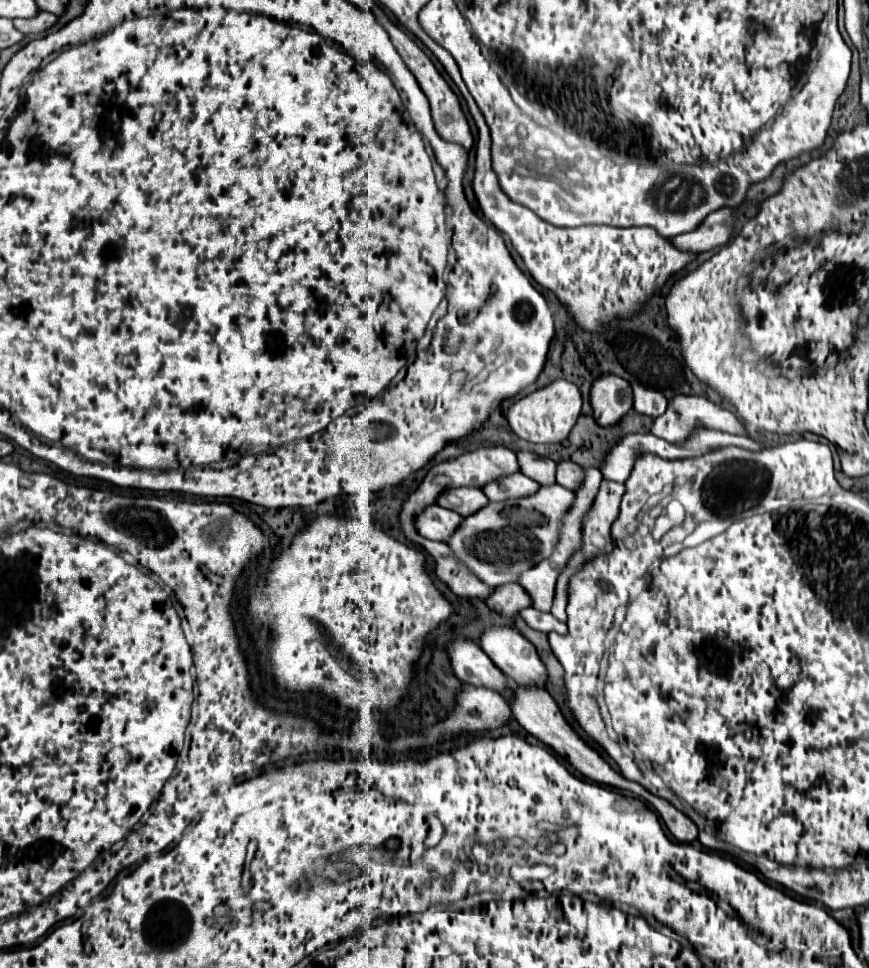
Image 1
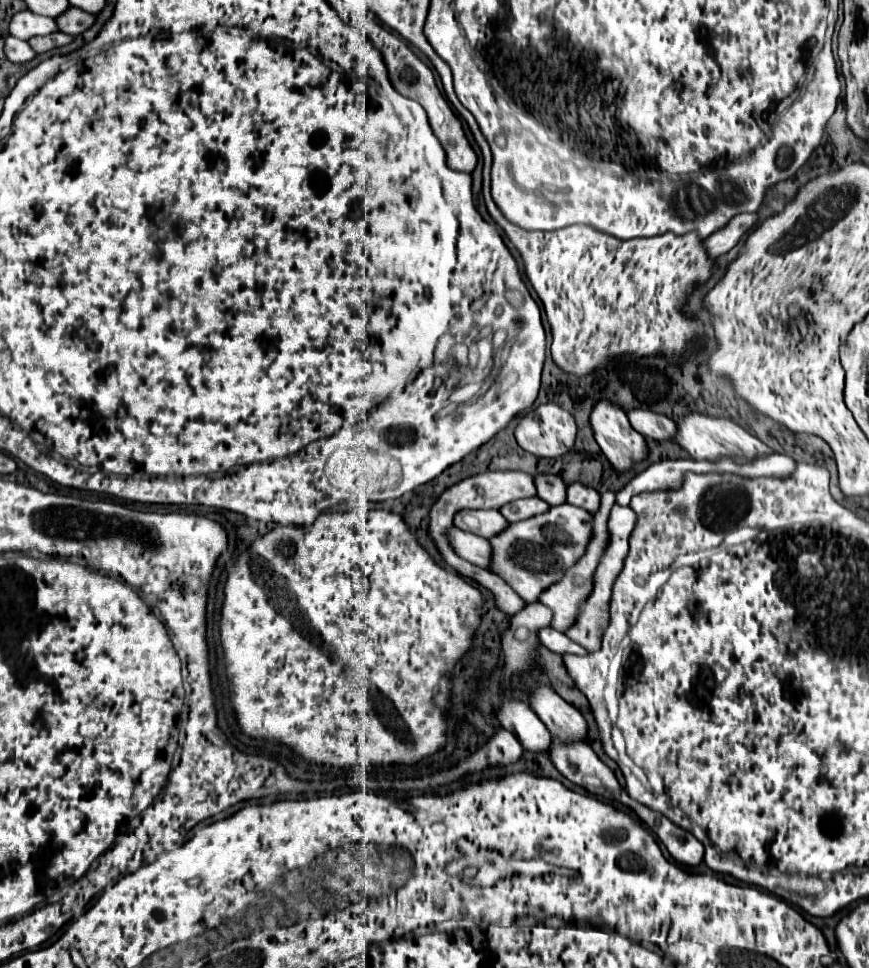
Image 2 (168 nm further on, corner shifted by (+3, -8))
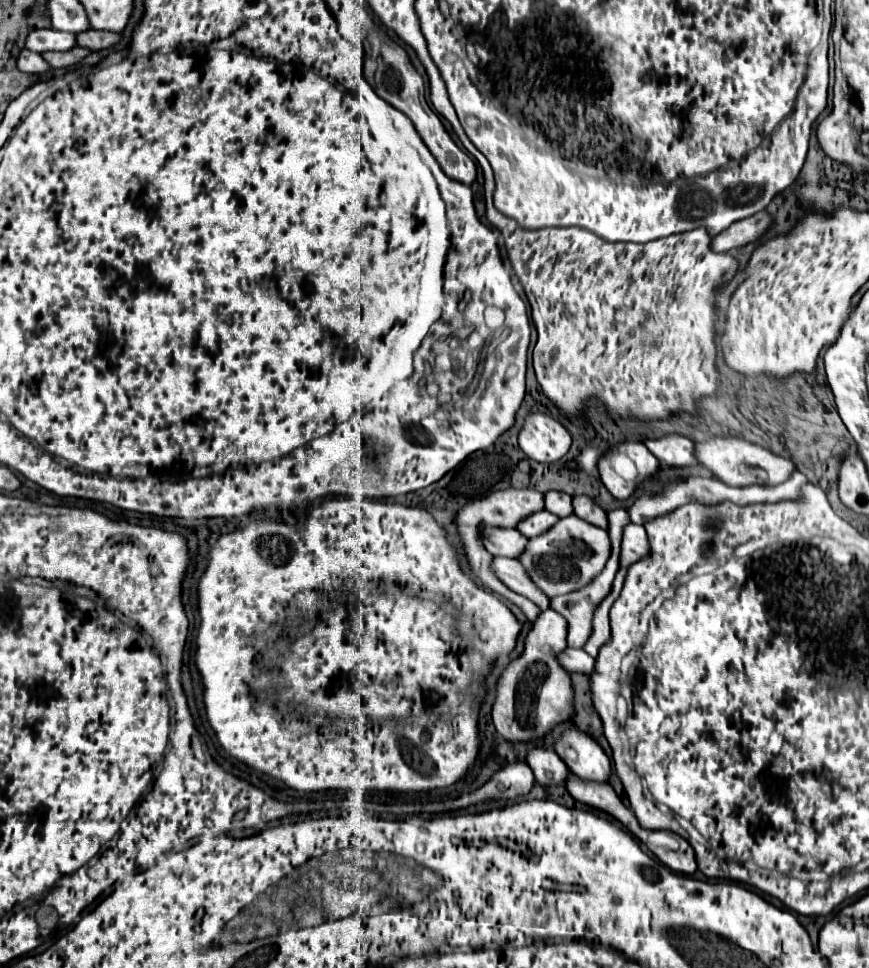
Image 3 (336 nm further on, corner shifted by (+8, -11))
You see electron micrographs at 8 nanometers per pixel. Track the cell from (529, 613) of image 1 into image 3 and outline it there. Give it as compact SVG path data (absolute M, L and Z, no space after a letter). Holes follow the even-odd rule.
M566 648L560 654L556 654L560 666L564 666L564 670L568 672L582 672L582 674L590 674L594 670L594 658L590 654L586 654L584 650L576 650L576 648Z

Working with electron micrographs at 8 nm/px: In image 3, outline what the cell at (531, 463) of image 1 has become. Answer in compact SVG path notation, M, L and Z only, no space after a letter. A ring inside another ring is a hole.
M550 490L544 494L544 508L548 512L556 514L558 518L564 518L564 516L572 514L572 496L568 496L564 492Z

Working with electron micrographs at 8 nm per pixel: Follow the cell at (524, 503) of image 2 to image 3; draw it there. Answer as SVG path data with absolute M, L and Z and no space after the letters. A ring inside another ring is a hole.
M538 510L536 514L530 514L528 518L524 518L524 522L520 522L520 526L516 526L516 528L526 538L532 538L532 536L546 532L550 526L556 524L556 520L558 518L554 514L550 514L548 510Z

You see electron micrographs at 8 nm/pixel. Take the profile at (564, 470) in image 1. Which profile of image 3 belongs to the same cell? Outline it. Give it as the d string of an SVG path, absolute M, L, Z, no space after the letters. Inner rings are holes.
M574 496L572 498L572 506L574 506L574 514L576 516L580 516L582 520L606 530L606 526L608 526L606 512L596 502L592 502L588 496Z

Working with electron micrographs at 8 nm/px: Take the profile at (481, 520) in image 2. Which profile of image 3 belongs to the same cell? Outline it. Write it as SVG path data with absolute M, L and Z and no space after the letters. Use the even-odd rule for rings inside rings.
M488 526L482 530L482 544L494 556L508 556L516 558L524 552L528 538L524 538L516 528L498 528Z

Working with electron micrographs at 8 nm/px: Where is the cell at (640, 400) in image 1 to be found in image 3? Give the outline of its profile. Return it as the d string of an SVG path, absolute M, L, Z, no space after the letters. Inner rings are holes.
M666 434L662 438L644 438L646 448L668 466L692 466L698 464L694 458L694 442L680 434Z

